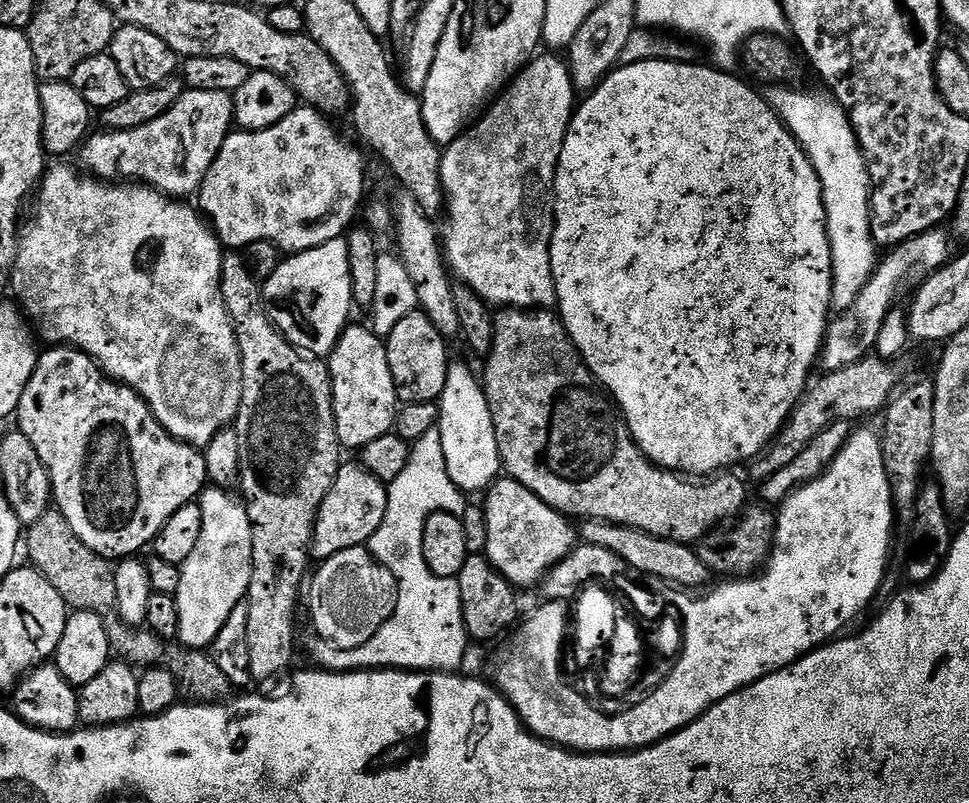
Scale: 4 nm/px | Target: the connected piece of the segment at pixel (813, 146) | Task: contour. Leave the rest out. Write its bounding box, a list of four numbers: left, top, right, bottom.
[792,123,878,309]

